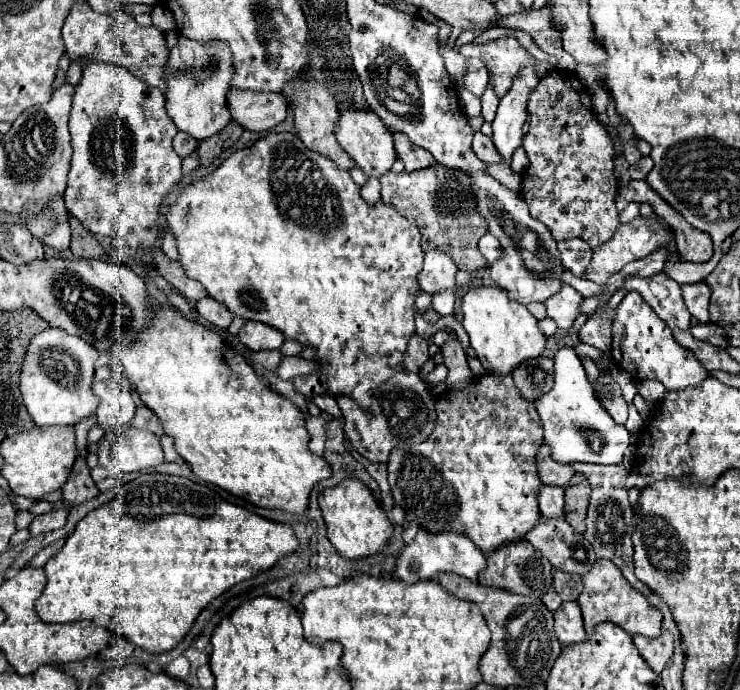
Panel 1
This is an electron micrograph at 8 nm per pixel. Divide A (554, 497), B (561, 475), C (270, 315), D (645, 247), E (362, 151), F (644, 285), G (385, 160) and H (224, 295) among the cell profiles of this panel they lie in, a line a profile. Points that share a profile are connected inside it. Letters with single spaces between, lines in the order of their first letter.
A
B
C H
D
E G
F

